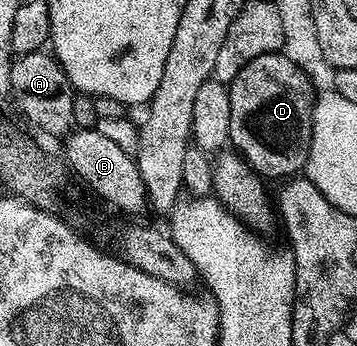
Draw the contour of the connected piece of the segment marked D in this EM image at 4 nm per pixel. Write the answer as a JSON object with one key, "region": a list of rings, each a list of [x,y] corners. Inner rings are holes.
{"region":[[[278,51],[275,53],[268,53],[267,55],[259,55],[259,59],[251,59],[251,63],[247,63],[247,67],[243,67],[239,71],[239,75],[235,75],[235,79],[228,82],[227,88],[229,91],[229,98],[231,99],[231,131],[229,132],[229,139],[234,146],[236,144],[238,145],[236,148],[243,154],[245,160],[265,179],[270,179],[269,177],[281,177],[280,179],[285,179],[290,175],[300,174],[305,168],[305,160],[309,157],[309,148],[311,147],[311,139],[313,138],[315,86],[309,76],[307,76],[295,62],[292,62],[284,52]]]}

